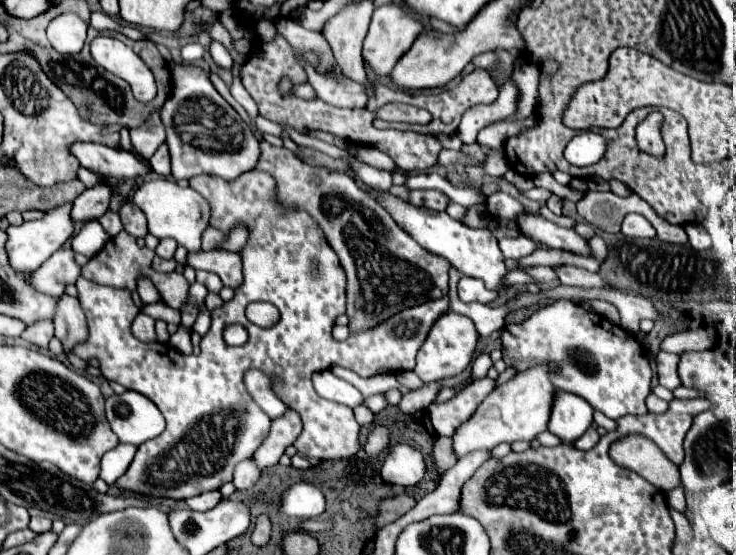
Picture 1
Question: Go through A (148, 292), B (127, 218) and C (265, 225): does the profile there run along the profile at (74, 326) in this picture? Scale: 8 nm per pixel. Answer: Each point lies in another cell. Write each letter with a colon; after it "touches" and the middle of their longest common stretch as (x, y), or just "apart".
A: apart
B: apart
C: touches (86, 322)

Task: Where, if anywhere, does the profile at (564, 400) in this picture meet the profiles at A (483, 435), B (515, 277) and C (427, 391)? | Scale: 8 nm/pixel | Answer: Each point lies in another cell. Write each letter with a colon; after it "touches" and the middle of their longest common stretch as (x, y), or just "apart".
A: touches (551, 409)
B: apart
C: apart

